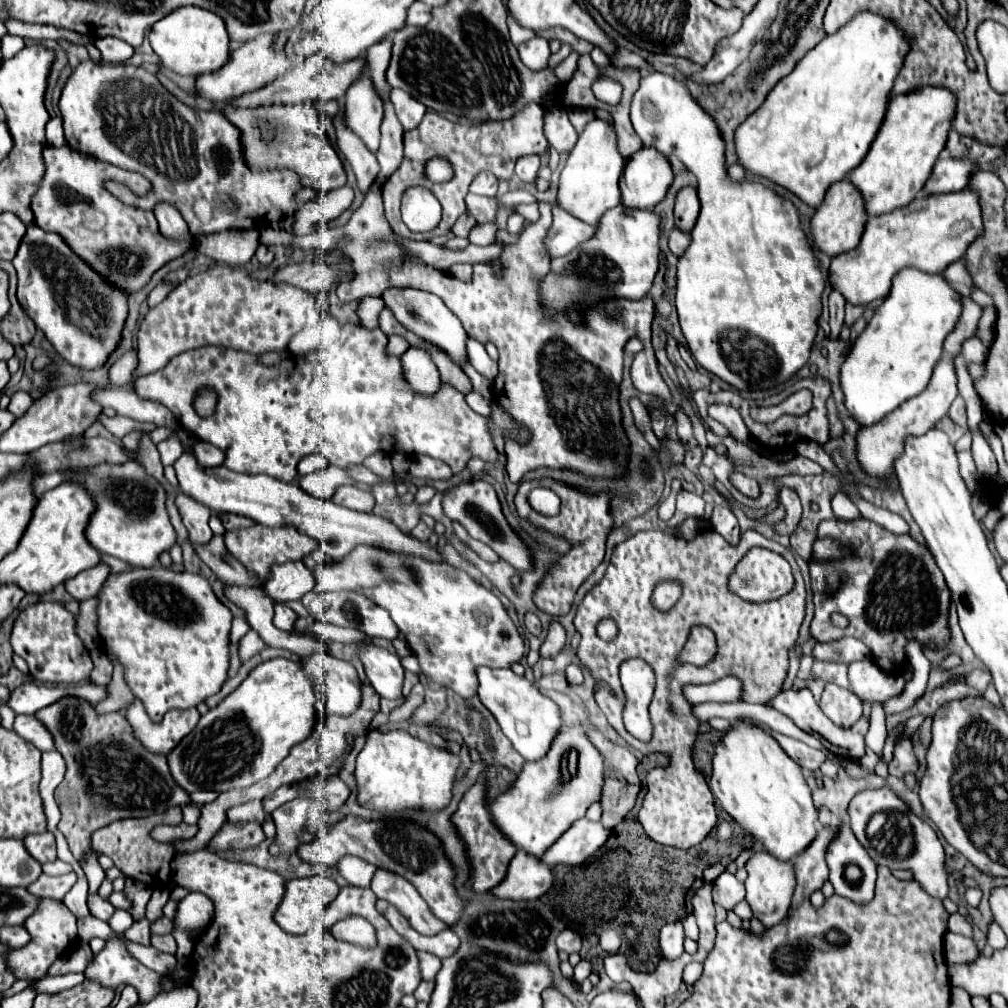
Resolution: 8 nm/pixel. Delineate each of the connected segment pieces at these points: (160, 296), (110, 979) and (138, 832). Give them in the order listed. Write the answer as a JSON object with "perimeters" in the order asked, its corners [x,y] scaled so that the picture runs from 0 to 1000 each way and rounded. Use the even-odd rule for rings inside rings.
{"perimeters":[[[[160,281],[160,283],[156,283],[150,291],[148,291],[148,295],[146,295],[146,303],[148,303],[148,307],[152,307],[154,303],[158,303],[162,297],[164,297],[164,293],[170,289],[172,285],[168,285],[168,283],[164,283],[164,281]]],[[[116,902],[116,904],[112,906],[112,910],[110,910],[106,916],[108,916],[108,920],[110,920],[110,930],[104,932],[104,939],[94,947],[92,955],[84,961],[84,967],[86,967],[88,971],[92,971],[92,973],[98,973],[98,975],[102,975],[102,977],[112,977],[112,979],[116,979],[116,977],[120,977],[120,975],[128,975],[128,977],[132,977],[132,979],[136,981],[138,993],[140,993],[140,995],[148,995],[148,993],[158,985],[156,973],[160,971],[160,967],[156,967],[154,963],[146,961],[144,957],[140,957],[140,955],[126,943],[126,938],[120,936],[120,926],[124,926],[124,922],[128,922],[128,920],[132,918],[130,908],[126,908],[126,904],[122,904],[122,902]]],[[[170,801],[160,809],[148,809],[142,813],[118,813],[112,814],[110,818],[104,818],[100,822],[96,822],[90,830],[92,834],[92,842],[94,846],[106,848],[116,862],[120,862],[126,870],[152,878],[152,882],[156,880],[164,880],[168,878],[168,870],[170,870],[170,852],[174,848],[174,842],[168,836],[158,836],[152,834],[148,830],[148,824],[152,824],[152,820],[156,818],[176,818],[180,816],[180,801]]]]}

